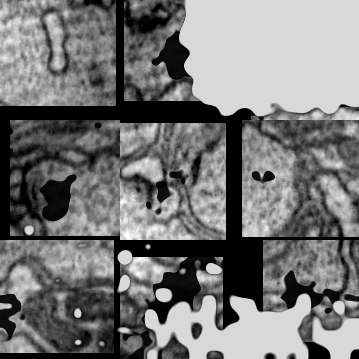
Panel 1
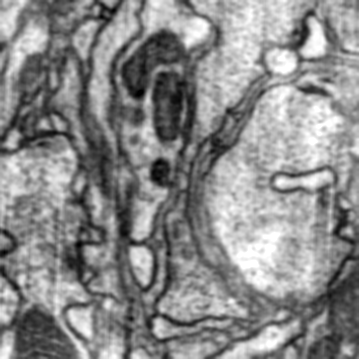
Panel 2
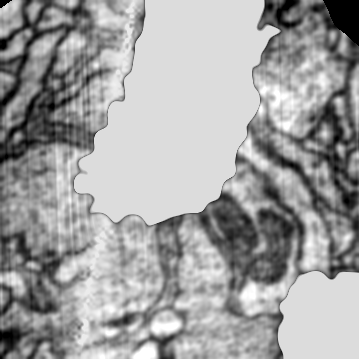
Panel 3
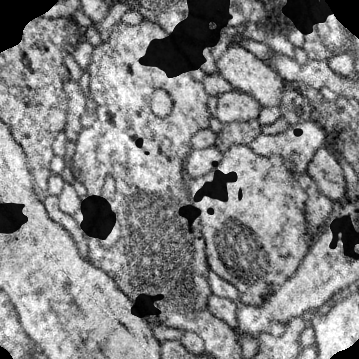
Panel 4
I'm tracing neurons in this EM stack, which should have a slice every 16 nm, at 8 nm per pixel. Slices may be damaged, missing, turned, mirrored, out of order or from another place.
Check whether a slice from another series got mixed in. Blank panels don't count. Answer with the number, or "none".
4

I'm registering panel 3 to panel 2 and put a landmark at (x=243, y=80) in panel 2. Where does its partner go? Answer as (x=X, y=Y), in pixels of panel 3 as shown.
(x=186, y=287)

